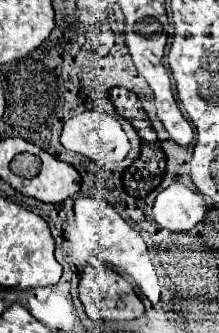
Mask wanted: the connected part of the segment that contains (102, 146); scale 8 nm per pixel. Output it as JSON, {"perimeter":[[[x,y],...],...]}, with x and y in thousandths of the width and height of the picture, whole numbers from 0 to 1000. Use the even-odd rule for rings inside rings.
{"perimeter":[[[388,330],[379,342],[315,354],[288,372],[279,432],[306,450],[379,462],[434,486],[553,486],[589,456],[589,420],[580,420],[580,402],[562,396],[553,372],[516,348],[452,336],[452,330]]]}

